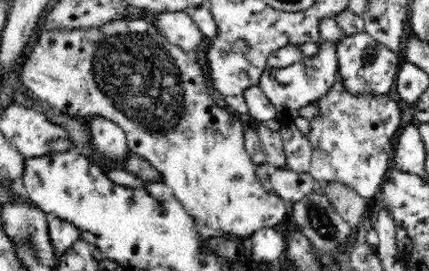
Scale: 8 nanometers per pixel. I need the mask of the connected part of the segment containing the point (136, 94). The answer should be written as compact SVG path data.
M118 18L115 21L108 22L107 25L100 26L99 29L94 26L88 30L50 30L43 31L38 37L38 45L26 55L26 61L22 65L22 84L28 89L31 96L43 100L52 108L59 110L68 116L83 119L86 115L100 116L116 123L124 132L127 138L128 149L131 155L148 161L162 175L162 182L168 187L172 187L174 196L180 200L183 209L196 221L204 221L207 226L222 230L226 234L242 241L248 239L252 233L260 231L264 228L274 228L283 225L288 218L289 204L276 193L272 193L269 187L263 185L256 179L256 165L252 162L250 155L245 148L244 127L239 117L232 115L230 111L226 111L224 107L218 107L212 99L210 87L208 87L208 78L204 74L202 64L196 60L192 53L186 53L184 50L176 47L174 43L170 43L164 35L157 31L152 22L148 22L146 18Z

